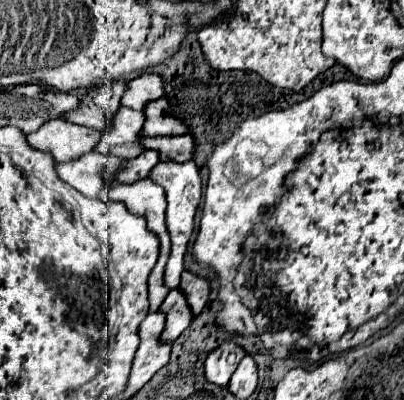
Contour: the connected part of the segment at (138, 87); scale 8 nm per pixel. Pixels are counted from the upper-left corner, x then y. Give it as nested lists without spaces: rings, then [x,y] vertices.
[[[143,73],[129,81],[129,91],[125,91],[123,105],[135,111],[145,111],[147,103],[165,95],[165,79],[155,73]]]

